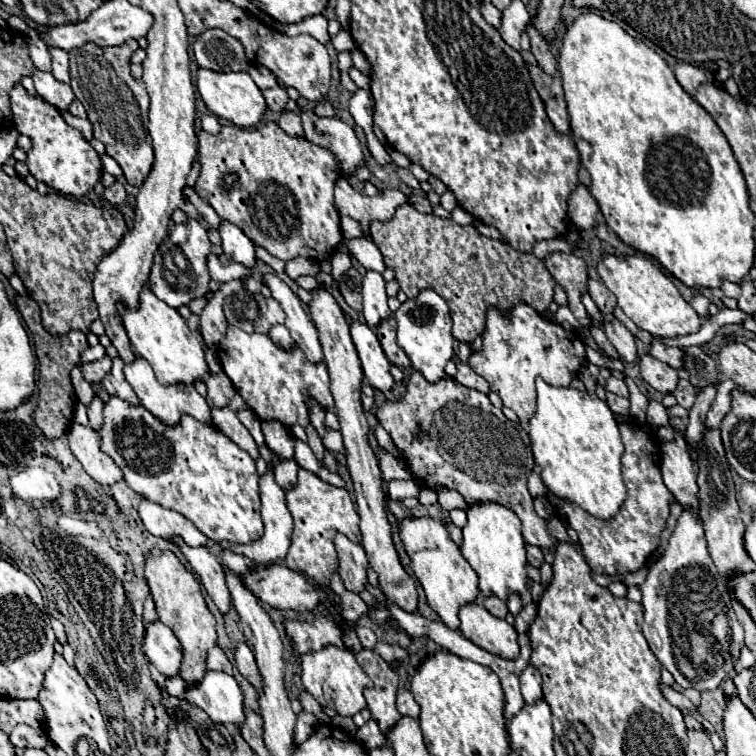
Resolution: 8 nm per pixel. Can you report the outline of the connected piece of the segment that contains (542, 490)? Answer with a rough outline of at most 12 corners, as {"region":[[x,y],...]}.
{"region":[[536,472],[528,478],[532,496],[544,496],[546,486]]}

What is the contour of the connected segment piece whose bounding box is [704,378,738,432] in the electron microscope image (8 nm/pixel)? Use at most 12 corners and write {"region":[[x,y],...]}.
{"region":[[730,378],[718,386],[704,432],[720,426],[730,412],[730,392],[738,388]]}

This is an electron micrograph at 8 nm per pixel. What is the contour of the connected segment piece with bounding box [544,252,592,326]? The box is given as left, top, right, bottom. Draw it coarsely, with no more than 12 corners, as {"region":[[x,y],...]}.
{"region":[[554,252],[544,264],[566,290],[568,308],[582,326],[592,318],[582,304],[588,262]]}

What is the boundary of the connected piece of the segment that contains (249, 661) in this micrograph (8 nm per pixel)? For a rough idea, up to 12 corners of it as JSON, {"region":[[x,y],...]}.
{"region":[[246,644],[236,648],[242,676],[260,692],[264,682]]}

